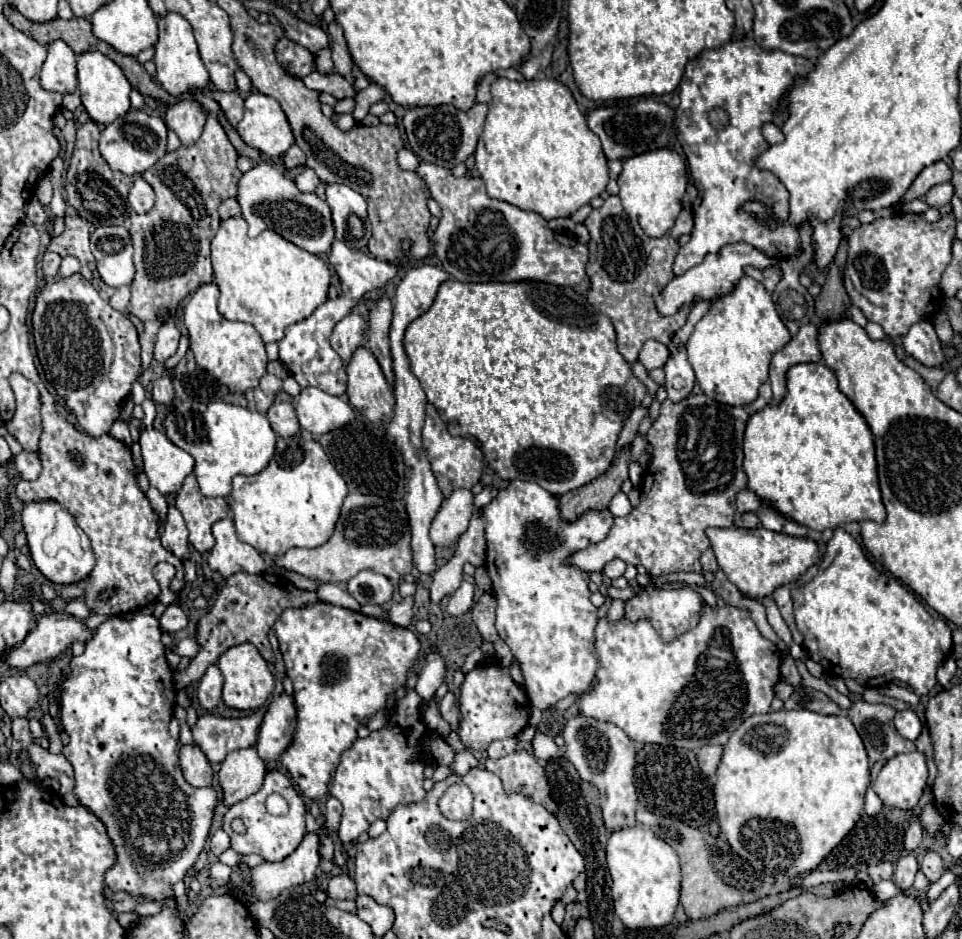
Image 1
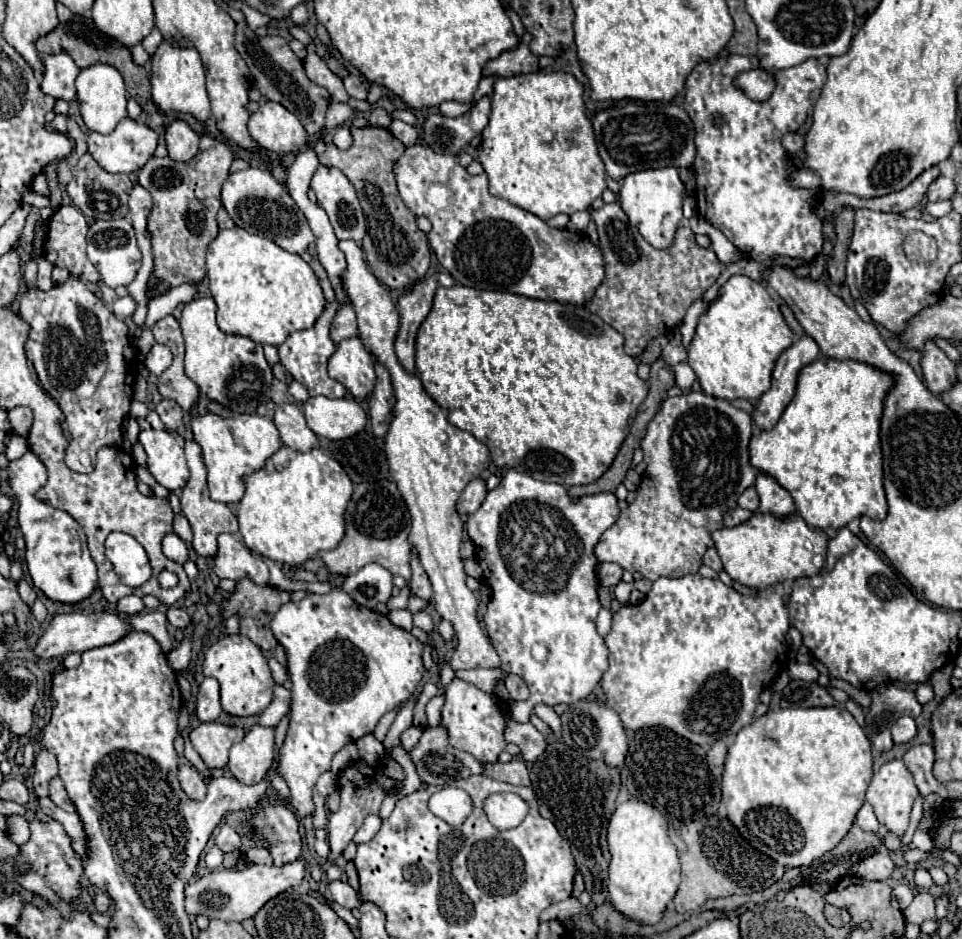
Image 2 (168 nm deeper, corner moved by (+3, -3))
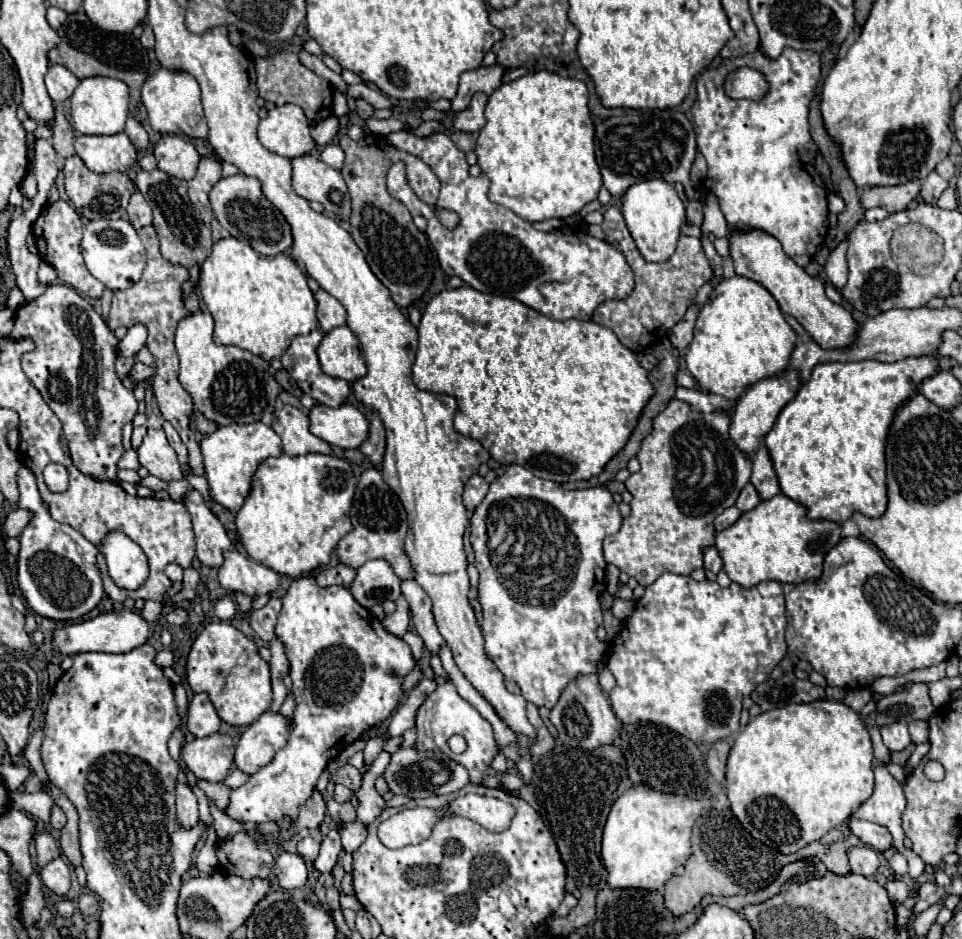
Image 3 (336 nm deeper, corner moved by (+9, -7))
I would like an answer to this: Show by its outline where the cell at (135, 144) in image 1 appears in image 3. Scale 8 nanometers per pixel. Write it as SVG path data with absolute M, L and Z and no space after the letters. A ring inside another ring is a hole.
M116 133L110 137L80 135L74 141L74 149L84 165L94 173L124 173L138 161L138 153L126 133Z

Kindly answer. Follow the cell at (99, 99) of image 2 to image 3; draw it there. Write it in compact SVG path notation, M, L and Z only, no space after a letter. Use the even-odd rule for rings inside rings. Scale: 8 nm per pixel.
M110 77L82 79L74 95L70 97L72 127L84 135L116 135L124 131L128 119L128 87Z

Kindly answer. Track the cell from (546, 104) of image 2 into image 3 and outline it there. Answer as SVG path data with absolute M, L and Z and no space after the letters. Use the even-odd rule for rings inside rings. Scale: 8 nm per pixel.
M536 71L498 87L488 99L486 125L480 129L474 151L478 165L492 183L488 199L530 223L570 217L594 201L602 187L602 175L594 157L594 123L588 109L588 89L582 81L560 77L558 73Z

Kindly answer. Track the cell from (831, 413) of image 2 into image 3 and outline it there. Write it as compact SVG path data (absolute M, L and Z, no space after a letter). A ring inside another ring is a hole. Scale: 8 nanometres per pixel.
M922 355L922 357L908 357L904 361L898 361L898 363L880 363L880 361L856 361L856 363L820 363L814 367L812 371L812 377L810 381L806 381L796 397L780 411L772 431L766 435L766 447L772 455L772 463L776 467L776 473L778 473L778 481L780 481L780 489L784 495L788 495L790 499L796 499L798 503L802 503L806 509L808 509L808 519L832 519L836 523L844 523L846 519L852 517L852 513L860 511L862 515L868 515L868 517L880 517L884 515L886 511L886 505L888 505L888 497L886 497L886 437L888 437L888 431L890 431L890 425L898 413L898 409L908 401L912 399L914 395L918 395L920 391L920 385L934 377L936 373L940 371L940 359L936 357L930 357L930 355Z

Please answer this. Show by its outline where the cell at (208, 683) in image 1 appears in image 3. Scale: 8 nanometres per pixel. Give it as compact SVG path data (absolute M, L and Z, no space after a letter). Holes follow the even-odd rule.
M204 693L194 695L194 699L192 699L190 705L188 705L186 729L188 729L194 737L202 739L202 737L208 737L208 735L218 733L220 723L222 723L222 721L220 721L216 709L212 707L208 695L204 695Z

